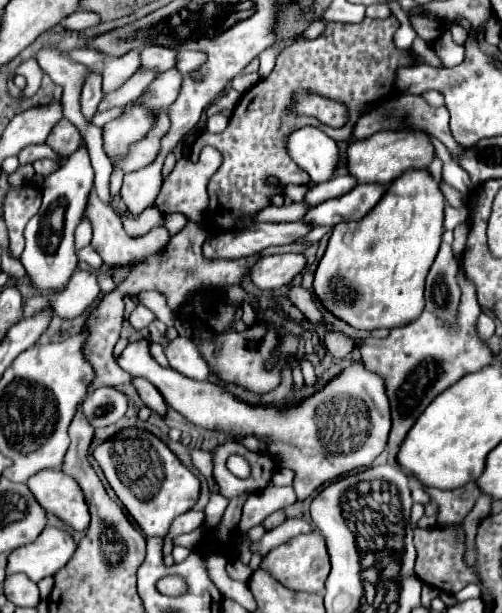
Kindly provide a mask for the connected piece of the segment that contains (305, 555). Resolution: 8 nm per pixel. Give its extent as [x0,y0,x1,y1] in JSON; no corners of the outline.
[260,531,330,593]

